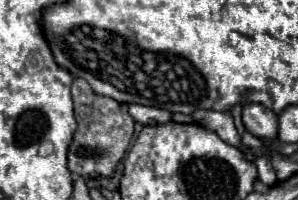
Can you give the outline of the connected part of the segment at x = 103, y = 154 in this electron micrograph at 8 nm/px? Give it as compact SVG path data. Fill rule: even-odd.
M74 79L72 83L72 99L74 99L74 113L78 129L74 133L72 145L68 149L68 169L72 173L90 175L104 175L110 177L114 173L116 163L124 157L130 139L134 135L134 119L124 111L124 105L112 97L102 97L92 91L88 81Z

